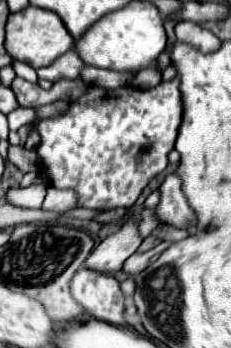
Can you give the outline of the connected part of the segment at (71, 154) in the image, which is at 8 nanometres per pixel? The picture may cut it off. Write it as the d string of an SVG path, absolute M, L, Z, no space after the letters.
M170 79L170 81L162 81L160 85L152 87L152 89L134 89L134 87L120 87L116 91L106 91L100 87L90 87L78 101L74 101L66 113L52 117L52 119L42 119L36 123L36 129L40 133L40 145L38 145L38 155L44 163L44 171L50 177L50 183L58 189L74 189L78 193L78 205L80 207L88 207L88 209L116 209L116 207L132 207L138 199L138 195L142 193L142 189L150 183L152 177L156 177L158 173L162 173L168 165L168 153L174 149L174 141L178 135L178 127L182 123L182 103L180 103L180 79Z

